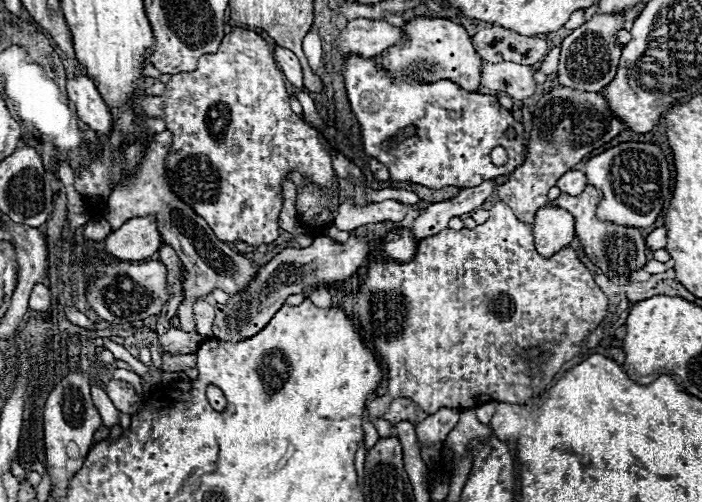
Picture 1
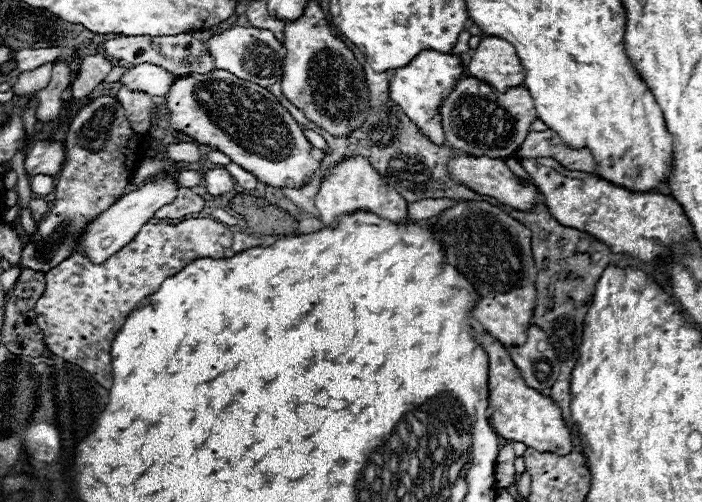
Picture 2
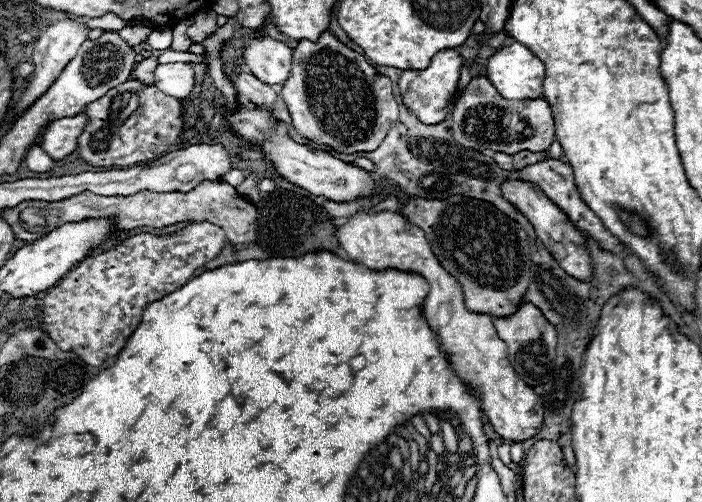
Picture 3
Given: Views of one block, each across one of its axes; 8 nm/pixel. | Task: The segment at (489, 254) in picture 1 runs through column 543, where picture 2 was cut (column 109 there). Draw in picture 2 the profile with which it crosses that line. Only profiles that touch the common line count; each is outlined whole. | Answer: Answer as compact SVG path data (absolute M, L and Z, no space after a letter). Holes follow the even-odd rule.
M188 218L180 224L144 224L130 244L102 264L90 262L82 252L72 254L46 272L46 290L36 304L36 324L44 332L48 350L90 372L108 390L112 386L110 344L128 314L186 264L198 258L226 258L224 250L230 246L228 226L212 218Z

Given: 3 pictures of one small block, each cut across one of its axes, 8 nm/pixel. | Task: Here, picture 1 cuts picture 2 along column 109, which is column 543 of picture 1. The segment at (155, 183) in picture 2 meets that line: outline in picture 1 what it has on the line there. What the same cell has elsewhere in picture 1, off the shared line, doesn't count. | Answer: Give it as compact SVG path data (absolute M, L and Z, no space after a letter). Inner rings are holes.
M542 208L534 220L534 242L540 256L550 258L574 240L574 216L562 208Z

